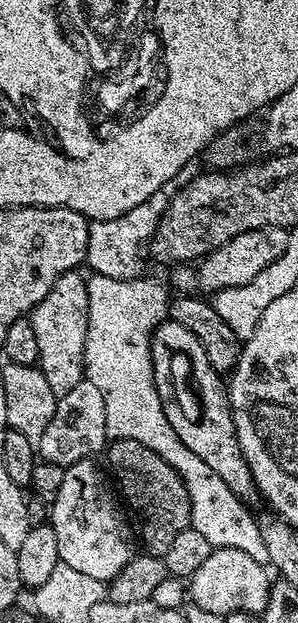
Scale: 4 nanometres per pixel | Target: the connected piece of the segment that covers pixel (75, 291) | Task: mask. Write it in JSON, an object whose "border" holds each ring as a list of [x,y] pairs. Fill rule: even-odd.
{"border":[[[80,270],[68,271],[51,285],[51,293],[31,312],[35,341],[39,345],[37,363],[51,389],[60,397],[71,393],[85,374],[85,342],[89,324],[87,279]]]}

